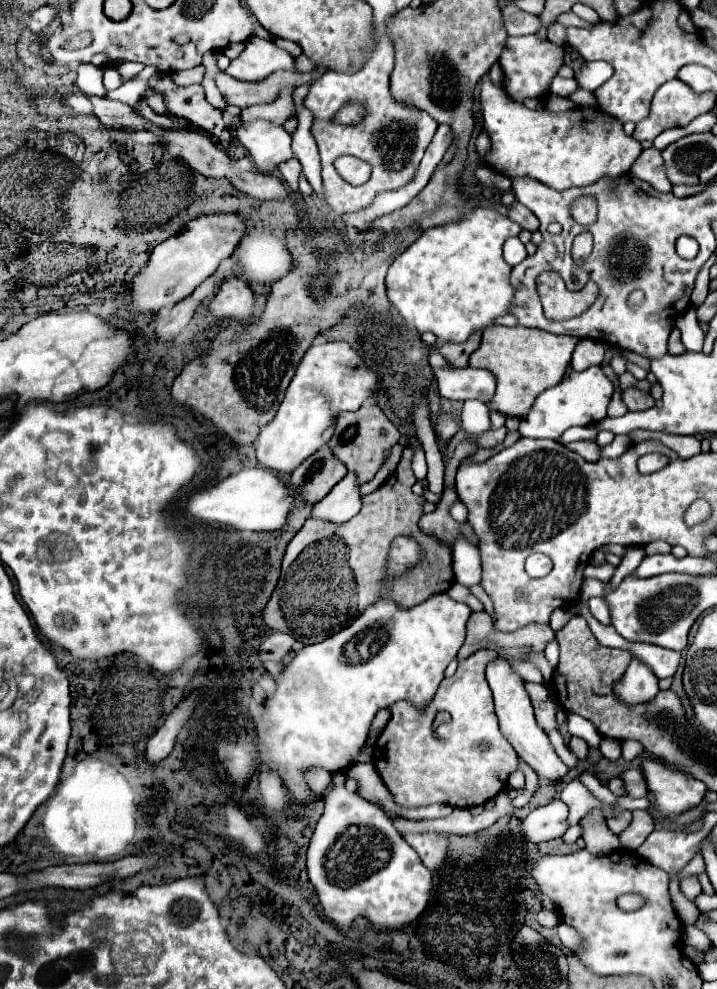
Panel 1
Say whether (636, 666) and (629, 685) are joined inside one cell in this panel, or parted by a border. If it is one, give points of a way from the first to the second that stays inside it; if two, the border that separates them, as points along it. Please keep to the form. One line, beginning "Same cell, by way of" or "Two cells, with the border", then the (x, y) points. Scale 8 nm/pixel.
Same cell, by way of (632, 675)

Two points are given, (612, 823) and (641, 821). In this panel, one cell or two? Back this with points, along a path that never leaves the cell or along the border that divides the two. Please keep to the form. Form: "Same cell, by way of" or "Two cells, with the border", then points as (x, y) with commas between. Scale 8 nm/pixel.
Two cells, with the border (619, 836), (619, 834), (622, 831), (624, 831), (624, 829), (626, 829), (626, 827), (628, 827), (630, 823), (632, 823), (632, 812)

